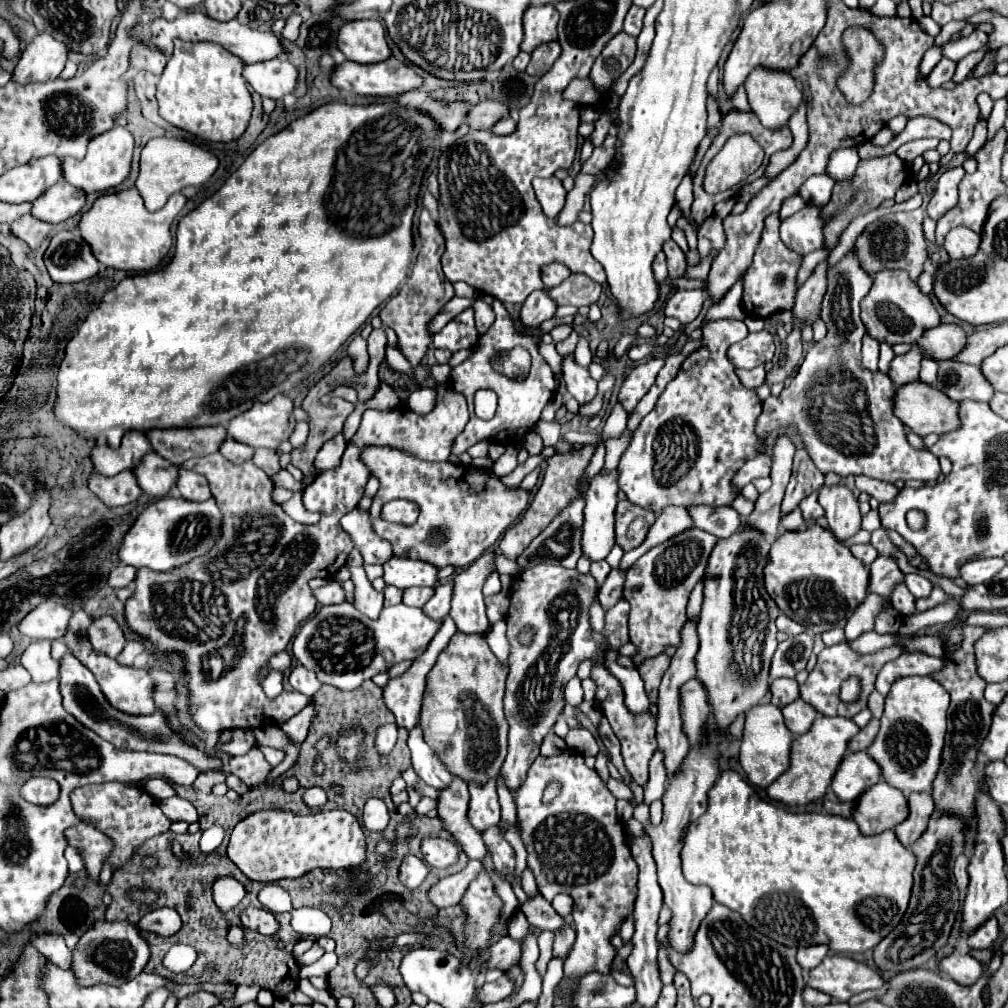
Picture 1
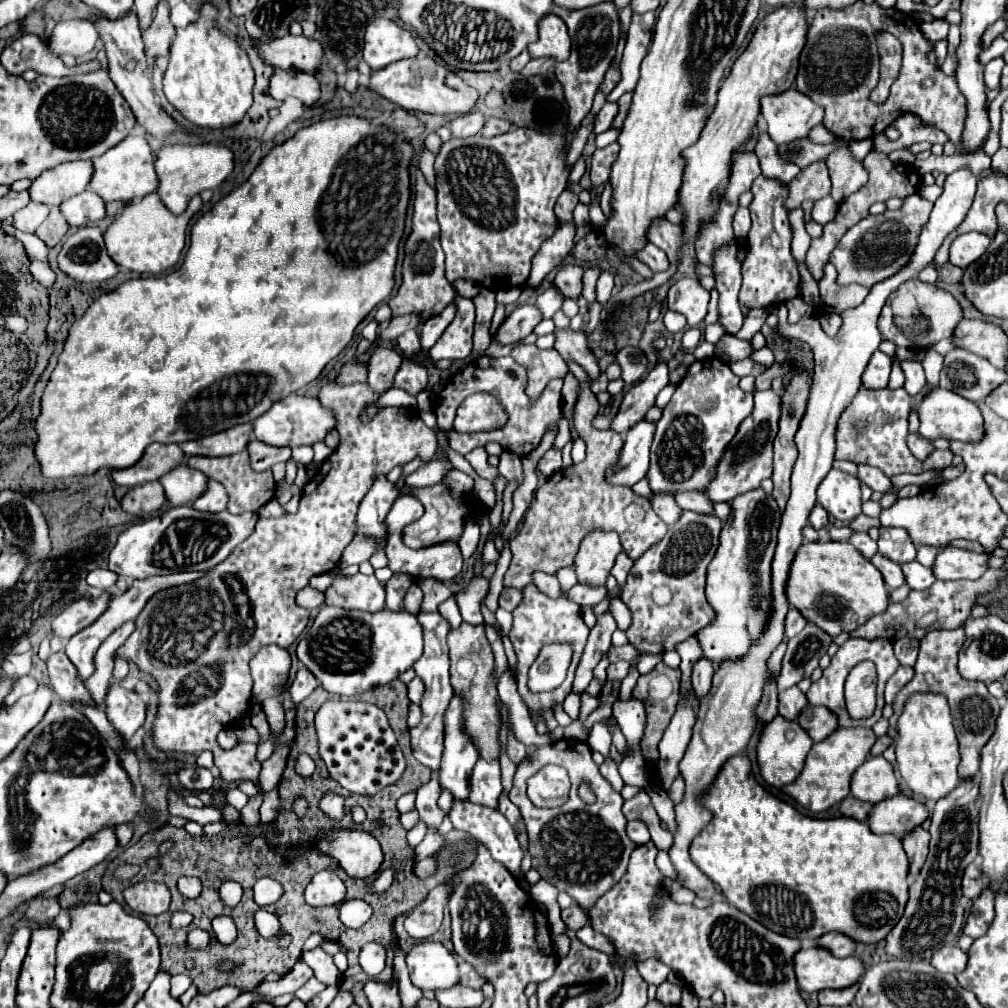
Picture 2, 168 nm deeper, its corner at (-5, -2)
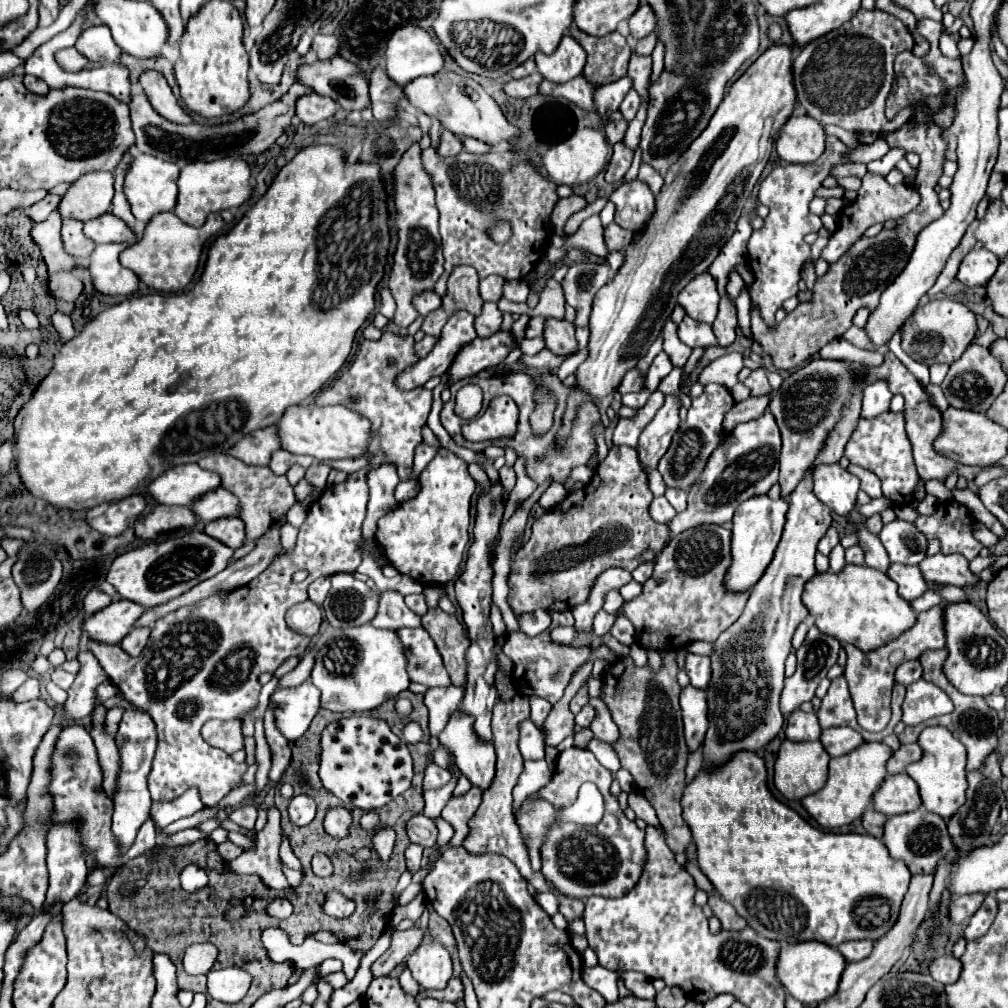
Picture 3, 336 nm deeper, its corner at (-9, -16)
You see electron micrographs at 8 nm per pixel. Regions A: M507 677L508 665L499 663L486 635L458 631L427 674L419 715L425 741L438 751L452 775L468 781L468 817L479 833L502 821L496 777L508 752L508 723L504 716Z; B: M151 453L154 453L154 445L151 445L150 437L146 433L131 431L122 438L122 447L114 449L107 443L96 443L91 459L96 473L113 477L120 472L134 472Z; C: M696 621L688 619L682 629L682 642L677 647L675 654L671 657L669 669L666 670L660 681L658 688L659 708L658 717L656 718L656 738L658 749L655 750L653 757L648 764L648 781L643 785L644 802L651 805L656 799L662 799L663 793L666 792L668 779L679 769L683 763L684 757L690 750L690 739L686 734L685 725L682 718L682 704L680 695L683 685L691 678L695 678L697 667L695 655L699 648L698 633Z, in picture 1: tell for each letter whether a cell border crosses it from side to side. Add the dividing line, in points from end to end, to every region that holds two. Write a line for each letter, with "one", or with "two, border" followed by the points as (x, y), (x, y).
A: two, border (495, 779), (489, 778), (482, 783), (478, 780), (471, 780), (468, 783)
B: one
C: two, border (658, 749), (662, 751), (663, 763), (669, 777)

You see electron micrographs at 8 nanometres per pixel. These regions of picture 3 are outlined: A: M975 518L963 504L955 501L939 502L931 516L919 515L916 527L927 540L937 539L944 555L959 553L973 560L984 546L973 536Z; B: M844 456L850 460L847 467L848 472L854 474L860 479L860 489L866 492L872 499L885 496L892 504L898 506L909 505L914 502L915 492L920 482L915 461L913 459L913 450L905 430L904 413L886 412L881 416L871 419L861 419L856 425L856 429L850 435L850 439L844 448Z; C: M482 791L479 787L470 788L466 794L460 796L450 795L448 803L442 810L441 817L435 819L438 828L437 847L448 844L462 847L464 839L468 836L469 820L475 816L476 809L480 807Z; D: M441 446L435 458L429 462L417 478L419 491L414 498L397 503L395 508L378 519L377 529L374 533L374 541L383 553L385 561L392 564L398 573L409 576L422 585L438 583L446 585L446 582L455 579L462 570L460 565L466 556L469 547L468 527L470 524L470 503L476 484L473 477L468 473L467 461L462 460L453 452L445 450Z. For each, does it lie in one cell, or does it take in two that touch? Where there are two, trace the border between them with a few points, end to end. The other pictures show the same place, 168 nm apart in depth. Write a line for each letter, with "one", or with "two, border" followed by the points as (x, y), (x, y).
A: one
B: two, border (850, 463), (866, 467), (870, 470), (880, 481), (883, 495)
C: two, border (441, 817), (452, 827), (453, 832), (449, 843)
D: one

